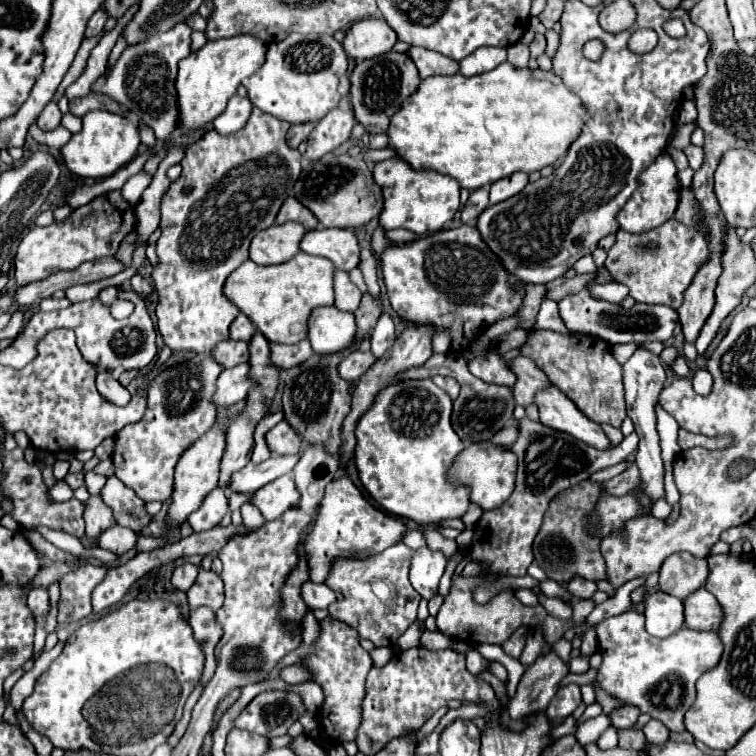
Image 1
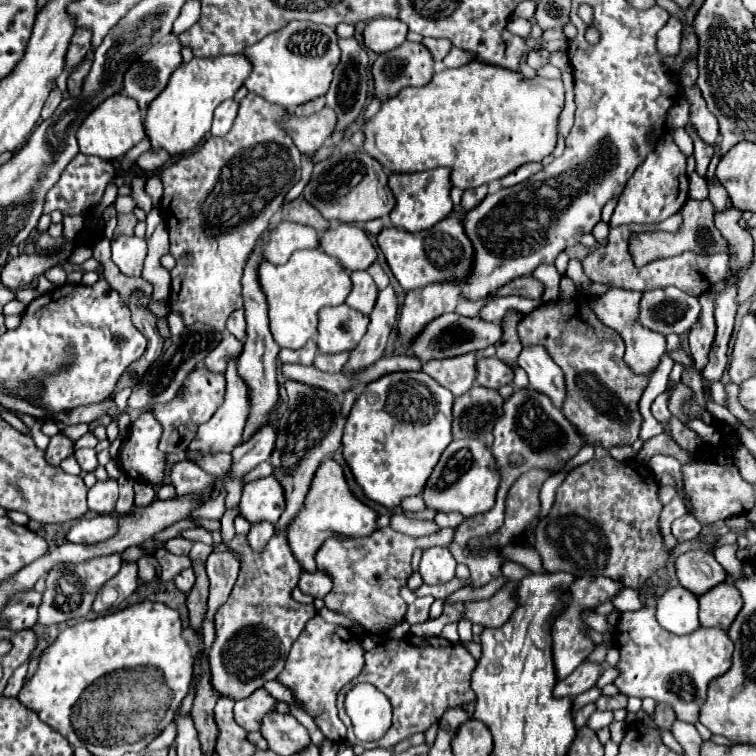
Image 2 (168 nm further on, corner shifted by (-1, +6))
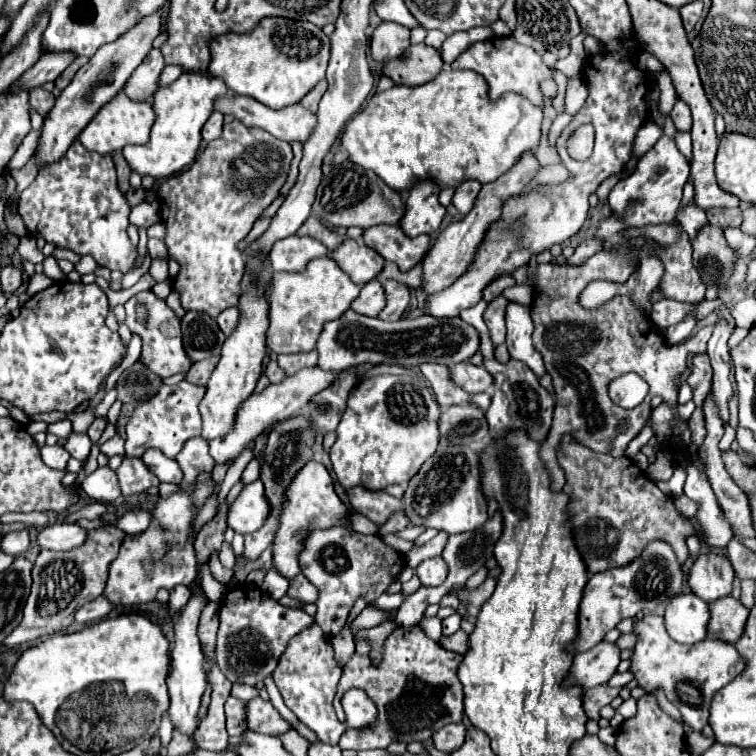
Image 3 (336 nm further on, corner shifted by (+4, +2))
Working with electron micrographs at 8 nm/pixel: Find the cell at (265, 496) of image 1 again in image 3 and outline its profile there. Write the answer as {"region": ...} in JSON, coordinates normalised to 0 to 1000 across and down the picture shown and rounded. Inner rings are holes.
{"region":[[[337,636],[337,639],[324,642],[316,657],[311,660],[311,665],[306,668],[300,694],[308,697],[311,705],[327,708],[348,697],[356,676],[358,673],[348,649],[348,639]]]}

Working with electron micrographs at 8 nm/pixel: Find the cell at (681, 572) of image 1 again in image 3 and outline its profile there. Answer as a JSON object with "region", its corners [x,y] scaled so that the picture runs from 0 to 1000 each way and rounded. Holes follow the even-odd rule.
{"region":[[[935,731],[935,734],[925,734],[922,742],[917,745],[909,771],[925,792],[940,798],[967,784],[970,763],[972,758],[962,737]]]}

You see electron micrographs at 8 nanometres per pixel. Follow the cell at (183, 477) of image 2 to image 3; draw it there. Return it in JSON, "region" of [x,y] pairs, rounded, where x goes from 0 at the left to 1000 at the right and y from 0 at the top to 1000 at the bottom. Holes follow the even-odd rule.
{"region":[[[197,594],[194,599],[189,599],[189,612],[197,618],[197,623],[202,623],[208,628],[210,636],[229,639],[229,642],[242,639],[242,626],[239,626],[234,610],[221,607],[218,602],[213,602],[213,597]]]}

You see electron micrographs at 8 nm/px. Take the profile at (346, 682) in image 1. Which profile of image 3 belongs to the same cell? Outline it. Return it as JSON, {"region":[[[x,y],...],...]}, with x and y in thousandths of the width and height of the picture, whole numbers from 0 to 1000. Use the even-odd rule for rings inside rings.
{"region":[[[419,824],[401,832],[382,848],[382,856],[372,866],[369,880],[361,888],[361,901],[372,914],[377,933],[396,948],[396,954],[414,964],[422,972],[422,980],[446,985],[451,970],[456,967],[456,959],[443,948],[440,922],[454,893],[454,880],[446,874],[438,848],[440,843],[430,840]]]}

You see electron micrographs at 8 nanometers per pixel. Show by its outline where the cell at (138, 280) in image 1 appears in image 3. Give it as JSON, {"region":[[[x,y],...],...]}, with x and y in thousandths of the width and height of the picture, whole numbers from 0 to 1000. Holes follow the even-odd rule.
{"region":[[[99,187],[89,205],[73,216],[73,221],[62,221],[62,226],[52,226],[46,239],[28,255],[25,282],[44,313],[60,313],[60,319],[73,321],[75,327],[89,327],[104,337],[123,337],[123,343],[134,353],[144,353],[147,358],[171,361],[181,343],[181,327],[171,319],[168,298],[171,298],[171,269],[155,250],[152,216],[147,205],[126,205],[120,200],[110,200],[104,187]]]}

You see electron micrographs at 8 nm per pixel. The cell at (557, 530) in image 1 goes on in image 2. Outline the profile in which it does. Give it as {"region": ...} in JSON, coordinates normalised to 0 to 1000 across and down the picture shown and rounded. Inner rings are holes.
{"region":[[[788,591],[788,602],[749,626],[746,639],[735,649],[735,663],[725,684],[709,697],[709,721],[722,755],[751,755],[762,763],[802,761],[823,769],[828,776],[849,776],[868,755],[878,753],[889,731],[878,724],[870,697],[876,665],[870,663],[870,639],[860,618],[849,610],[815,610],[804,597]]]}

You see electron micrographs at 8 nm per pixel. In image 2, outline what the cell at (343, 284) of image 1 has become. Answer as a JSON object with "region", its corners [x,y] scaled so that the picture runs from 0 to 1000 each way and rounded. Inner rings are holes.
{"region":[[[468,358],[463,366],[468,374],[468,382],[466,382],[466,390],[458,396],[458,403],[489,417],[500,393],[500,380],[495,369],[484,358]]]}

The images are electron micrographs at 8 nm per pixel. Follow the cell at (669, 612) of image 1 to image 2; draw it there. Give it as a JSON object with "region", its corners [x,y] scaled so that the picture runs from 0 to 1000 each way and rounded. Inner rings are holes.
{"region":[[[902,774],[884,779],[870,792],[868,819],[881,835],[892,840],[910,840],[921,835],[926,829],[923,790],[905,779]]]}

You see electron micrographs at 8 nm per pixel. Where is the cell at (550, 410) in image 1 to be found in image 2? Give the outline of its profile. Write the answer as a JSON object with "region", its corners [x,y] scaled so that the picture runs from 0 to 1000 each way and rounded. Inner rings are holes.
{"region":[[[698,456],[688,464],[685,483],[698,493],[701,509],[725,522],[730,533],[741,541],[749,525],[749,512],[746,512],[746,496],[743,488],[730,478],[725,464],[714,456]]]}

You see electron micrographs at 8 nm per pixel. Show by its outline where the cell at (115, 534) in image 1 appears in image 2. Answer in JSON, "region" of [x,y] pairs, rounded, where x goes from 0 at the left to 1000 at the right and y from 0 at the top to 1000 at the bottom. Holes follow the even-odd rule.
{"region":[[[143,681],[111,684],[106,692],[98,692],[87,705],[87,716],[93,718],[130,718],[148,710],[156,702],[156,689]]]}

